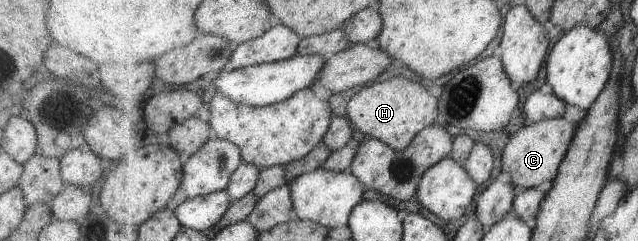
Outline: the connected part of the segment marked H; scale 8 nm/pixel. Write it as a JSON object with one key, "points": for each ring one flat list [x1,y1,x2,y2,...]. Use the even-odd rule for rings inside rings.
{"points":[[395,75,390,80,373,82,365,86,348,101,347,117,365,137,377,138,398,152,407,149,417,135,436,123,440,116,440,98,431,95,427,82,417,83,417,78,403,79]]}

